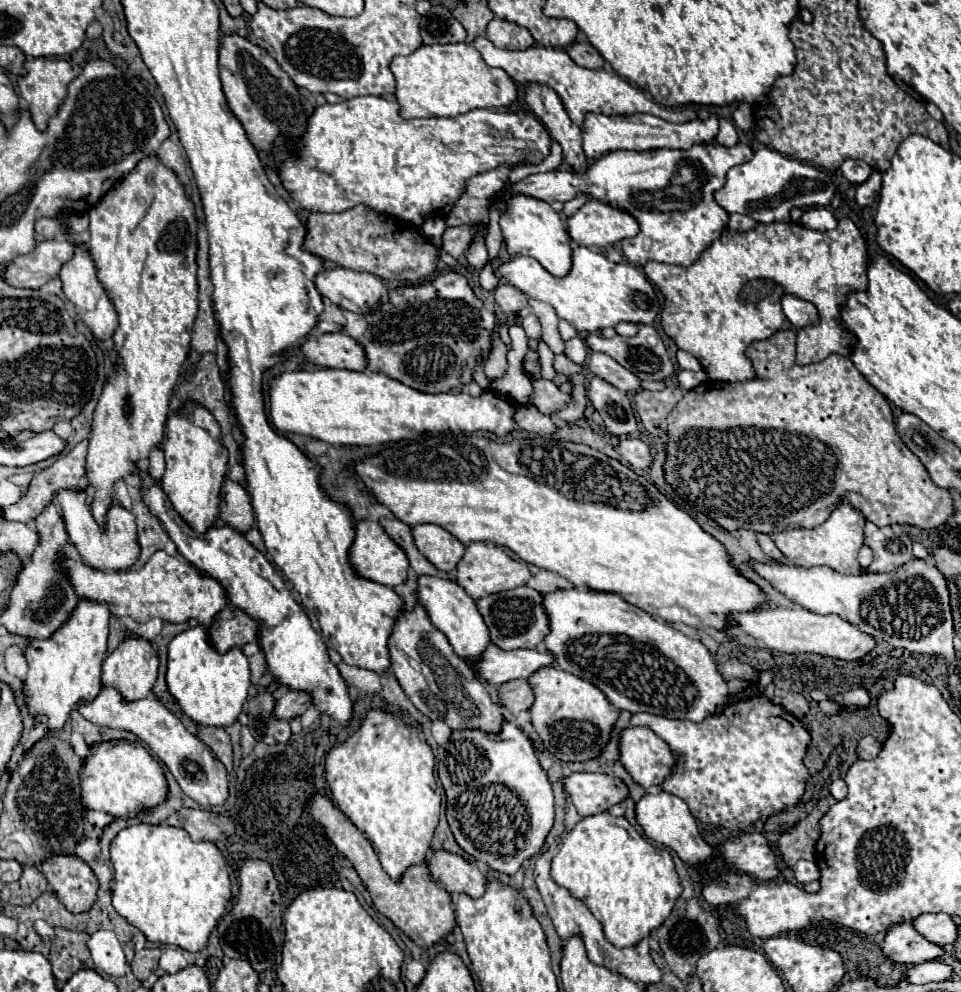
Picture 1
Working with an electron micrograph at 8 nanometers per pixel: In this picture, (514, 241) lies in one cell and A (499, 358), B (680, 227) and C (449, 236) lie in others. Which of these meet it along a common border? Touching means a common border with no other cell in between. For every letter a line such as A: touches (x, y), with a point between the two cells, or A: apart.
A: apart
B: touches (529, 196)
C: apart

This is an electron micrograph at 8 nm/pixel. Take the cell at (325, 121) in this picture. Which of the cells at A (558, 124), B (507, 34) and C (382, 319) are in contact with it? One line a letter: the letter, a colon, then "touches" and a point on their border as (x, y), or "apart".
A: touches (543, 123)
B: apart
C: apart

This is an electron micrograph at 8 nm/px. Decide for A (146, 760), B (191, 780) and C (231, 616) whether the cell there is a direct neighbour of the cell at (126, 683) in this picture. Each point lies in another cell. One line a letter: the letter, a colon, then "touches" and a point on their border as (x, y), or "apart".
A: apart
B: touches (123, 696)
C: apart

